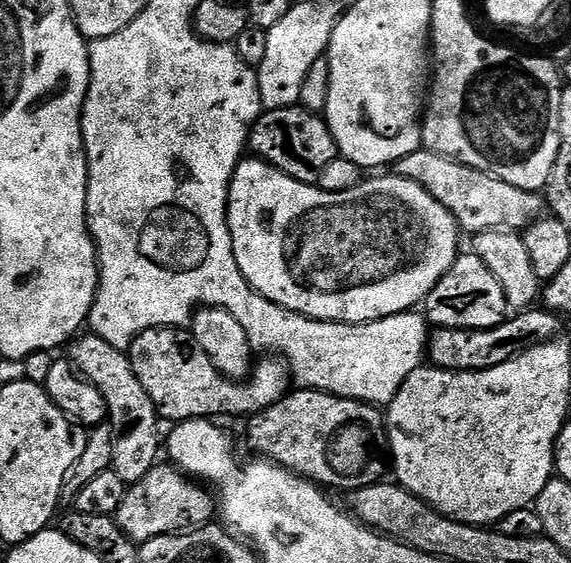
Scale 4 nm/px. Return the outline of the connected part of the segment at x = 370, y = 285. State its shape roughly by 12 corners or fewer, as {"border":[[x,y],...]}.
{"border":[[247,156],[245,280],[322,322],[415,310],[459,222],[391,172],[331,194]]}

